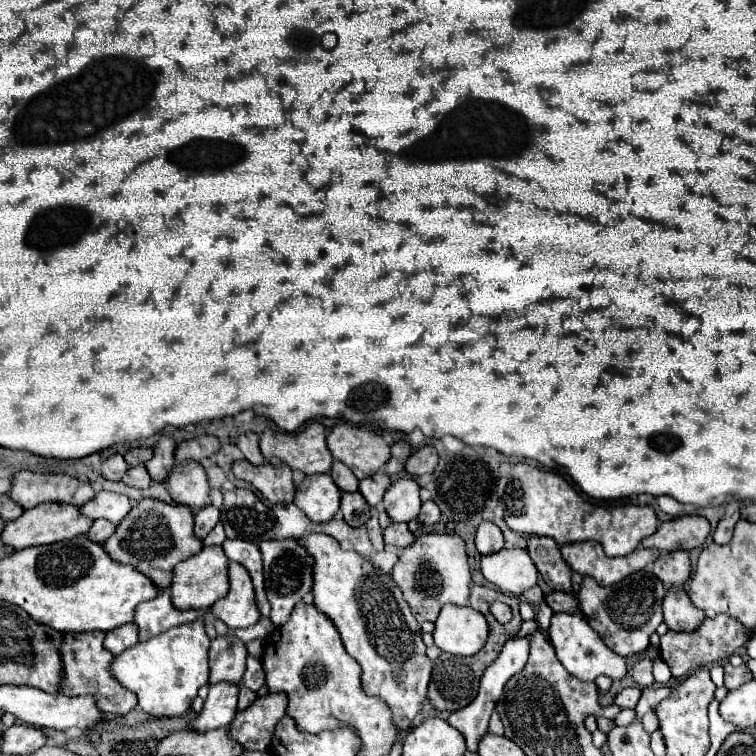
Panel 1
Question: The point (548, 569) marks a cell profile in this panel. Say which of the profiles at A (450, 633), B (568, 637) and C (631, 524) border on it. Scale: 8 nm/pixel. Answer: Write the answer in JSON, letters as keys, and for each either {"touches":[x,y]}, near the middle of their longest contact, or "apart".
{"A":"apart","B":"apart","C":{"touches":[544,536]}}

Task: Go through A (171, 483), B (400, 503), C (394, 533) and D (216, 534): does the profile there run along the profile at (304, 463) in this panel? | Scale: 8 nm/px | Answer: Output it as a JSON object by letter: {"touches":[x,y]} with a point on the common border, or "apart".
{"A":"apart","B":"apart","C":"apart","D":"apart"}

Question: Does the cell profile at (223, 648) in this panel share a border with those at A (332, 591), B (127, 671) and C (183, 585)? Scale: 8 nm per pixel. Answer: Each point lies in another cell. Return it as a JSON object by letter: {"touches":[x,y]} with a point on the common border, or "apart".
{"A":"apart","B":{"touches":[208,662]},"C":"apart"}

